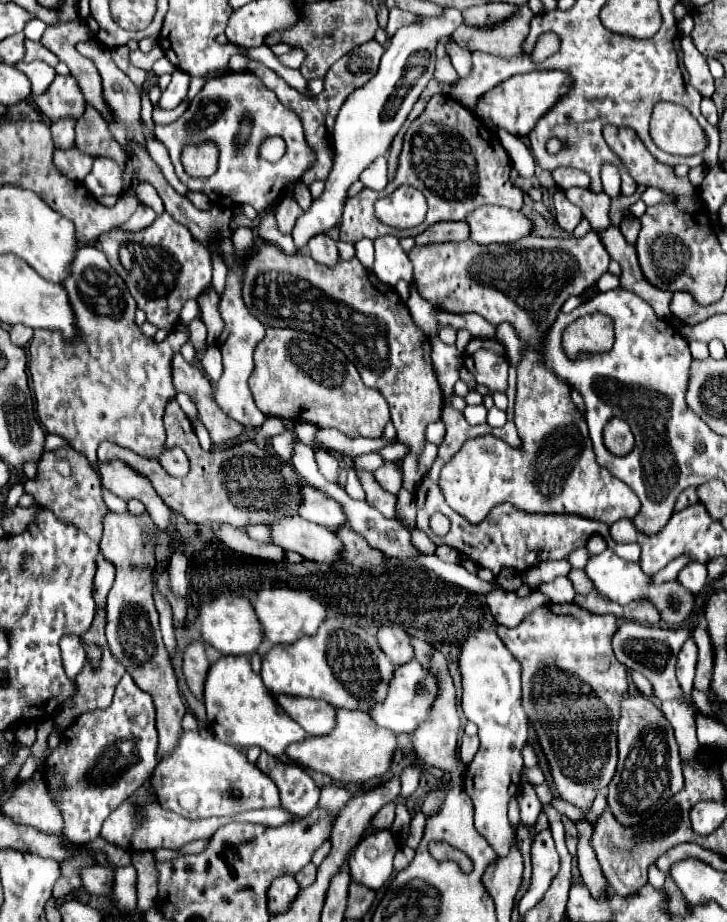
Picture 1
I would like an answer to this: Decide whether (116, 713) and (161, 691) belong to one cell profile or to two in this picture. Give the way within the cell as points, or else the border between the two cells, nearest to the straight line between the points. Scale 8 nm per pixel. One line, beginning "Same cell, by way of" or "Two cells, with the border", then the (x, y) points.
Two cells, with the border (125, 674), (128, 674), (142, 691), (146, 691), (146, 693), (153, 697), (156, 708), (155, 726), (159, 735), (157, 748), (159, 762)

